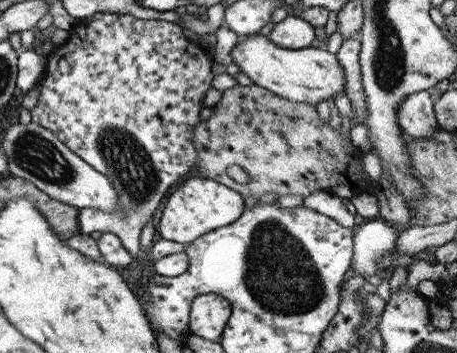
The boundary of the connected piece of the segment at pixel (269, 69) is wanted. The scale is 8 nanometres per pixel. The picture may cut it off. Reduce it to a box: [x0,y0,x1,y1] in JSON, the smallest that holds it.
[230,33,346,107]

